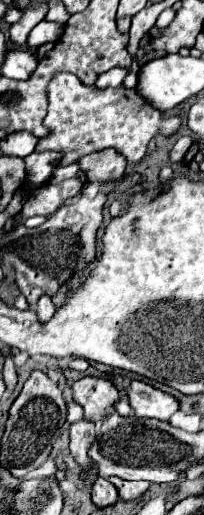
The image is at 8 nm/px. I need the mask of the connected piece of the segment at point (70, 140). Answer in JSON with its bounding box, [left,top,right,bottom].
[38,73,180,165]

